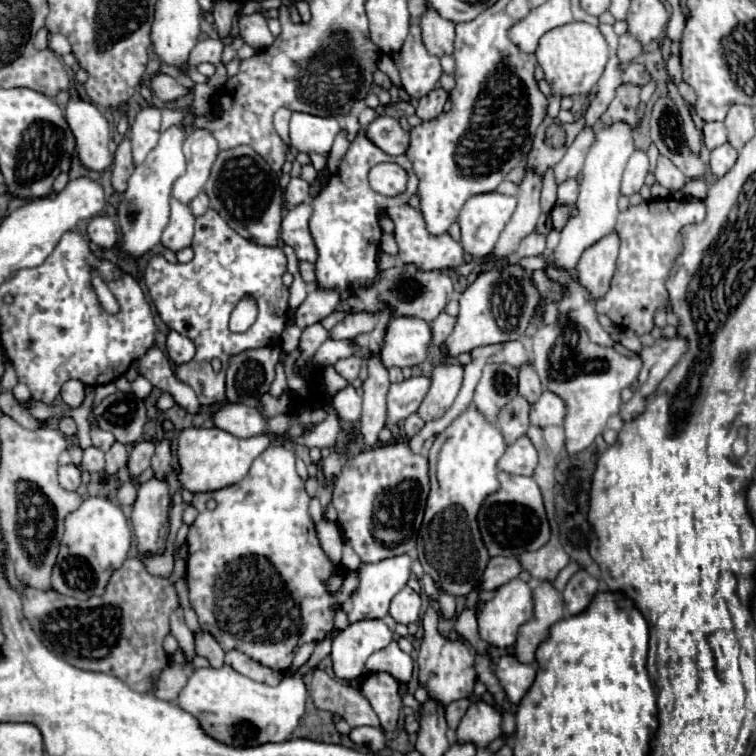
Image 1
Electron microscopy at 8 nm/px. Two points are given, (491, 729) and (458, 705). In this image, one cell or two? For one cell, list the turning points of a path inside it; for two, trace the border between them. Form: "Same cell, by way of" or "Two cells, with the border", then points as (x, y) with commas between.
Two cells, with the border (454, 733), (457, 731), (457, 728), (459, 727), (459, 724), (461, 723), (461, 720), (463, 719), (465, 712), (469, 709), (470, 703)

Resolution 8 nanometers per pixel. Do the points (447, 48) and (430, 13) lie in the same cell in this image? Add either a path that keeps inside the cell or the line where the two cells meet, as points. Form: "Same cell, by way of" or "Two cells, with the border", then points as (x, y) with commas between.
Same cell, by way of (439, 31)

